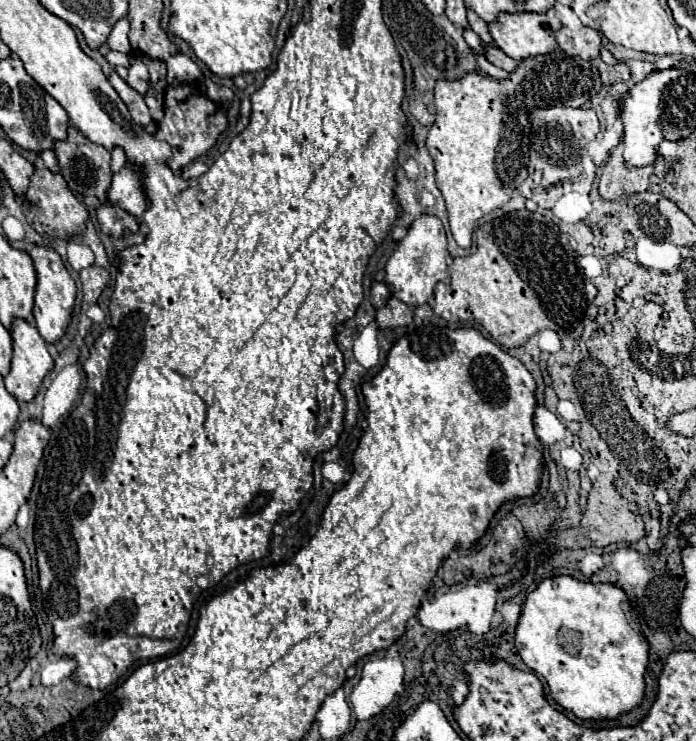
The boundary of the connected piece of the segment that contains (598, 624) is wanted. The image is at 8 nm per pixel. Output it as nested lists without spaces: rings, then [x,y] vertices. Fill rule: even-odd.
[[[557,575],[543,579],[523,603],[515,629],[515,647],[525,665],[545,677],[551,697],[579,719],[615,719],[643,701],[649,645],[647,639],[629,625],[621,609],[625,599],[625,591],[613,583],[587,583],[571,575]]]

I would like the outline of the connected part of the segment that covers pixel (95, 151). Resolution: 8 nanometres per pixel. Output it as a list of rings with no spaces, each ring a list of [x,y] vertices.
[[[69,127],[67,129],[67,139],[65,141],[55,141],[55,153],[57,153],[57,161],[61,167],[61,175],[65,177],[67,185],[71,187],[71,191],[81,193],[83,197],[97,197],[99,201],[103,201],[107,197],[107,189],[111,185],[111,169],[109,169],[109,161],[111,161],[111,153],[107,147],[91,143],[79,129]]]

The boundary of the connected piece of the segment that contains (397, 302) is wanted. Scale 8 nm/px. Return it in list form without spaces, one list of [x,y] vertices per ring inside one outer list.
[[[391,297],[387,301],[387,305],[377,311],[375,319],[377,319],[377,325],[381,329],[385,329],[385,327],[405,327],[405,325],[413,323],[413,309],[407,307],[407,303],[403,303],[401,299]]]

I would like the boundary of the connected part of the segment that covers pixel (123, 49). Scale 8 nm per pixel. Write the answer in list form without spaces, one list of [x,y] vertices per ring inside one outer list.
[[[119,19],[119,23],[115,23],[109,39],[107,39],[107,47],[111,51],[119,51],[119,53],[131,53],[131,45],[129,45],[129,21],[127,19]]]

